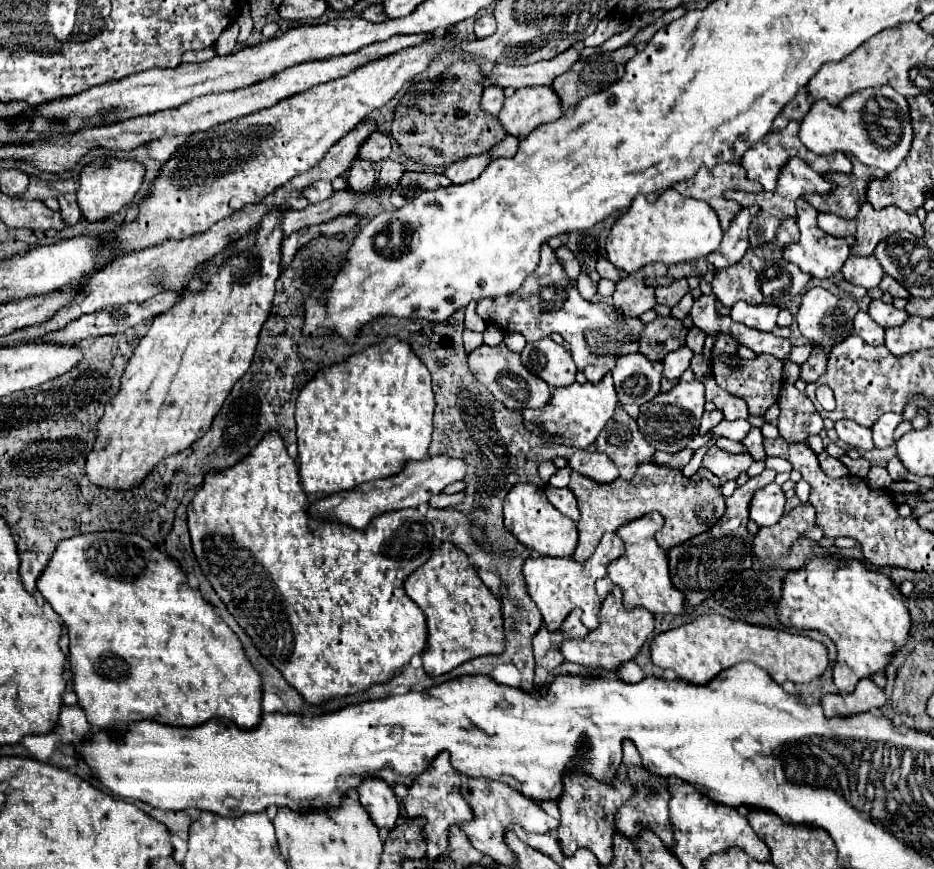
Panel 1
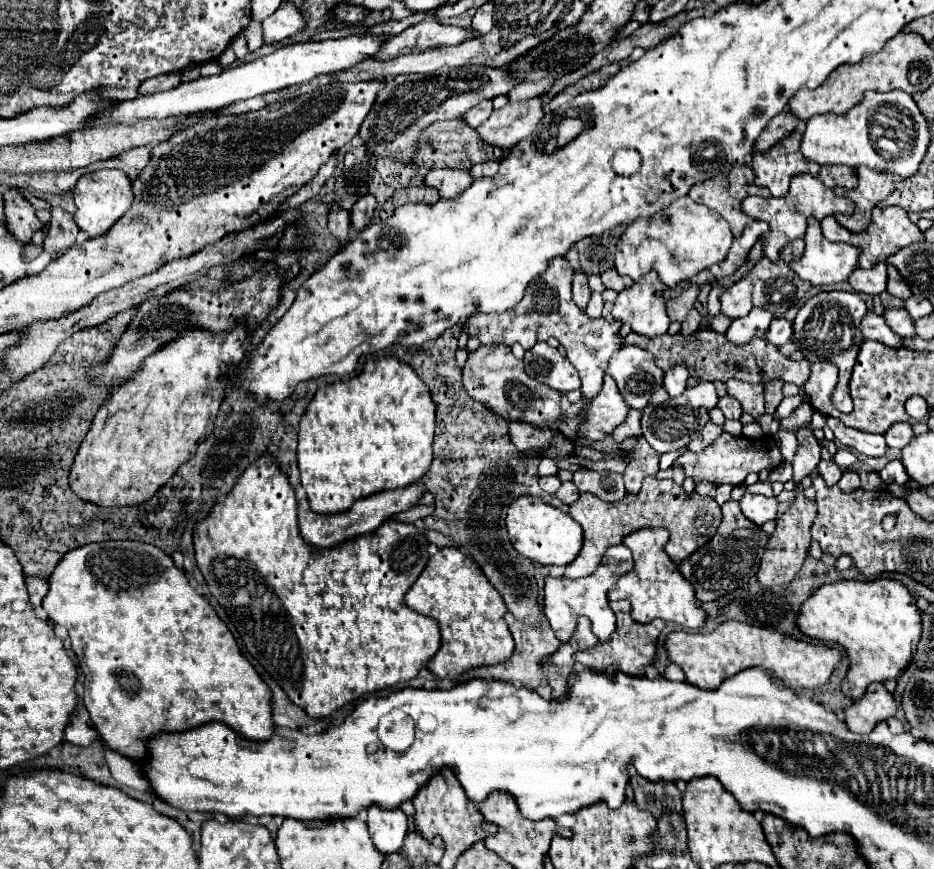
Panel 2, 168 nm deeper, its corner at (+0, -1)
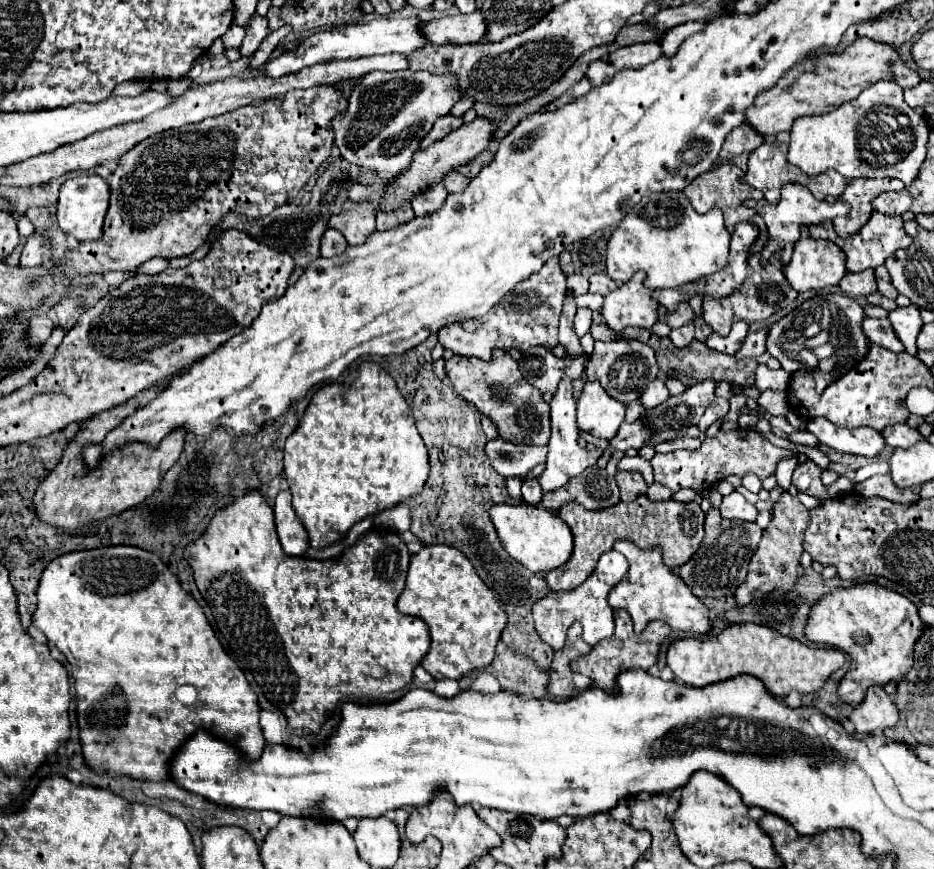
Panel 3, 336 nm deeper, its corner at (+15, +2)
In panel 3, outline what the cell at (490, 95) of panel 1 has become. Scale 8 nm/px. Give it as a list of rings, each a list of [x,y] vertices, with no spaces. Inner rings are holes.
[[[447,114],[447,116],[441,116],[441,118],[433,124],[431,132],[421,140],[419,148],[427,148],[427,146],[431,146],[433,142],[441,140],[441,138],[443,138],[443,136],[447,136],[449,132],[457,130],[461,124],[463,124],[463,122],[461,122],[461,118],[455,118],[455,116],[449,116],[449,114]]]

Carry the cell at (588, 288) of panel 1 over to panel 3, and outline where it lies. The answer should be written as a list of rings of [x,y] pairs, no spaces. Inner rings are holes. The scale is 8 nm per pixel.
[[[579,308],[577,316],[575,316],[575,332],[577,332],[577,336],[581,338],[583,334],[587,334],[589,326],[591,326],[591,310],[589,308]]]

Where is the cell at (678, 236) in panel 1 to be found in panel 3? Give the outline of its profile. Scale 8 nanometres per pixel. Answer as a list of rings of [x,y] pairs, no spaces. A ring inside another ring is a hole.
[[[661,192],[641,200],[641,204],[637,204],[637,208],[633,208],[633,212],[629,212],[611,234],[607,244],[607,274],[617,284],[625,284],[635,272],[643,270],[647,274],[647,288],[679,288],[725,268],[729,258],[729,244],[731,234],[725,228],[723,212],[719,208],[713,208],[707,214],[697,214],[683,192]]]

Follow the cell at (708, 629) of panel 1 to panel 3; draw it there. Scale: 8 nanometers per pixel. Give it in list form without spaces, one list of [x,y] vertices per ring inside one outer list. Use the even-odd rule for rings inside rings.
[[[733,624],[729,628],[725,628],[719,636],[715,638],[707,638],[707,640],[697,640],[697,638],[681,638],[677,642],[673,642],[667,650],[667,666],[673,670],[677,680],[683,680],[685,686],[693,686],[693,688],[703,688],[707,684],[715,684],[715,682],[723,682],[729,678],[735,678],[739,674],[747,674],[753,676],[757,680],[763,682],[763,686],[767,688],[767,692],[771,692],[775,698],[785,698],[791,690],[797,690],[801,694],[807,692],[817,692],[823,688],[823,684],[829,680],[829,676],[839,670],[845,664],[845,654],[841,650],[835,648],[809,648],[803,642],[795,640],[795,638],[787,638],[781,636],[779,632],[773,632],[767,626],[761,624]]]

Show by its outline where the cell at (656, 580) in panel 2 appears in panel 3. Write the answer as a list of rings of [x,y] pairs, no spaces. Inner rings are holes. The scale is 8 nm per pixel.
[[[617,540],[615,550],[627,558],[629,574],[625,580],[621,580],[621,584],[613,588],[613,592],[609,594],[609,604],[615,610],[623,608],[631,614],[635,632],[643,632],[651,620],[663,620],[673,630],[681,630],[681,632],[691,632],[691,634],[711,632],[713,626],[709,620],[709,608],[697,596],[693,596],[691,588],[677,576],[677,572],[669,570],[663,564],[663,556],[659,548],[641,550],[629,540]],[[657,552],[659,552],[659,558],[657,558]]]

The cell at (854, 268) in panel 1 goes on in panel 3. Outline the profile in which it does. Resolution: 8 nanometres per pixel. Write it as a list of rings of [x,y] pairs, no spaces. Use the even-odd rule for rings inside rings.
[[[865,270],[865,272],[859,272],[859,274],[851,274],[849,272],[839,282],[839,288],[847,296],[869,296],[869,294],[877,292],[875,274],[873,274],[873,270]]]

